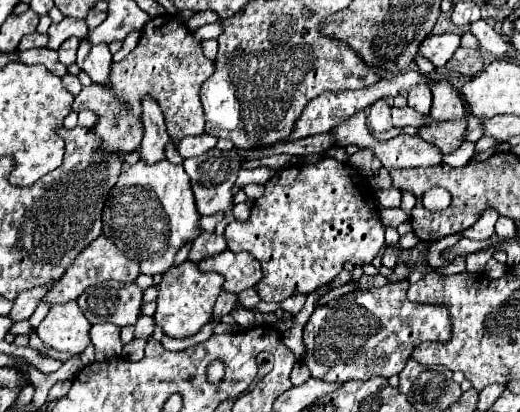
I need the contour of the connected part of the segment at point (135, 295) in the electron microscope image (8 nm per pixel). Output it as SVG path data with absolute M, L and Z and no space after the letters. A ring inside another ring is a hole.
M102 281L78 297L78 307L92 325L134 325L140 315L140 305L142 289L138 289L134 283L120 281Z

